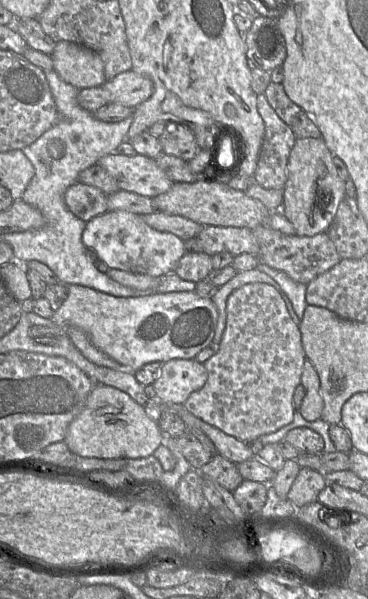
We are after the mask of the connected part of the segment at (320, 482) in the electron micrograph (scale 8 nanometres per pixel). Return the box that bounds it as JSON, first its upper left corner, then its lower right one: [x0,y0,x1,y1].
[287,467,325,508]

